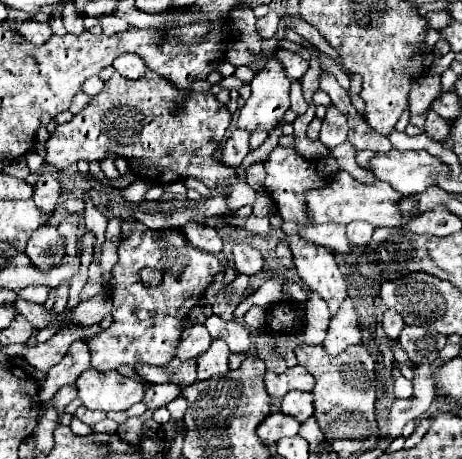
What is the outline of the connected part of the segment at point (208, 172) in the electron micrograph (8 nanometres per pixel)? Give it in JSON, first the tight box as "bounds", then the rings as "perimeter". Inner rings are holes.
{"bounds":[44,71,254,211],"perimeter":[[[146,71],[136,81],[114,73],[112,79],[104,83],[104,89],[90,97],[88,105],[78,115],[74,115],[70,123],[56,127],[46,143],[44,163],[64,171],[72,163],[102,161],[106,153],[116,153],[126,157],[132,171],[150,183],[166,185],[184,177],[196,177],[206,187],[230,187],[226,201],[232,211],[254,203],[254,189],[244,179],[240,179],[234,169],[222,165],[216,157],[218,145],[232,121],[228,107],[218,103],[212,91],[206,91],[192,93],[192,97],[184,103],[186,109],[182,109],[178,115],[170,115],[176,93],[178,91],[170,81],[152,71]]]}

